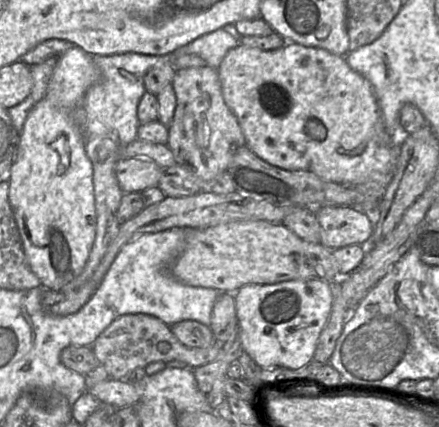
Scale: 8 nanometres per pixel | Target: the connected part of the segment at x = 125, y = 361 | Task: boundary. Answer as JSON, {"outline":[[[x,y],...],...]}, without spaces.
{"outline":[[[125,314],[116,318],[92,345],[98,362],[106,369],[109,379],[124,380],[126,375],[138,367],[152,362],[178,360],[191,368],[205,365],[219,353],[219,343],[207,348],[191,348],[183,345],[171,332],[170,327],[160,319],[147,314]]]}

